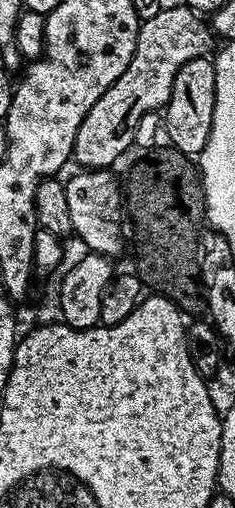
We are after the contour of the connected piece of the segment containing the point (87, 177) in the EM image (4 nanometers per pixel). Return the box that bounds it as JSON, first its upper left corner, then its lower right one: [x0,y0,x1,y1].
[66,169,124,256]

